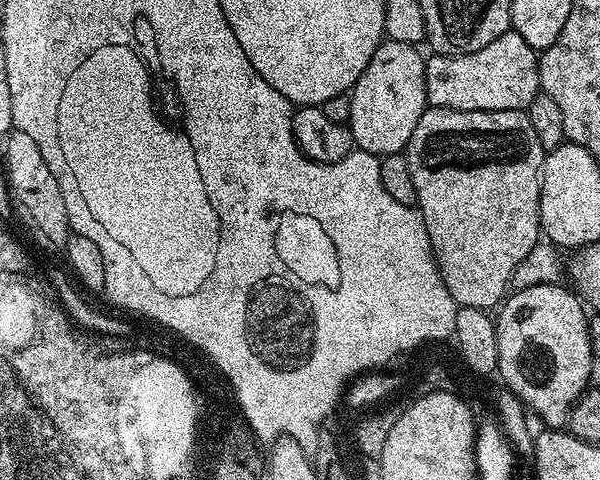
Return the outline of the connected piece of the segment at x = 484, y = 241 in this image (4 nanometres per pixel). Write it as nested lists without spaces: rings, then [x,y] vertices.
[[[427,106],[426,112],[416,121],[416,129],[405,149],[408,169],[412,173],[412,185],[416,185],[418,202],[416,209],[422,214],[424,225],[428,229],[428,241],[432,245],[434,266],[442,278],[442,286],[452,293],[454,302],[459,307],[472,309],[494,309],[507,298],[511,290],[510,278],[512,269],[532,253],[532,249],[540,241],[542,222],[540,221],[540,185],[542,184],[542,166],[548,154],[540,145],[540,137],[536,137],[536,129],[532,129],[532,121],[526,111],[461,111],[460,109],[444,109]]]

